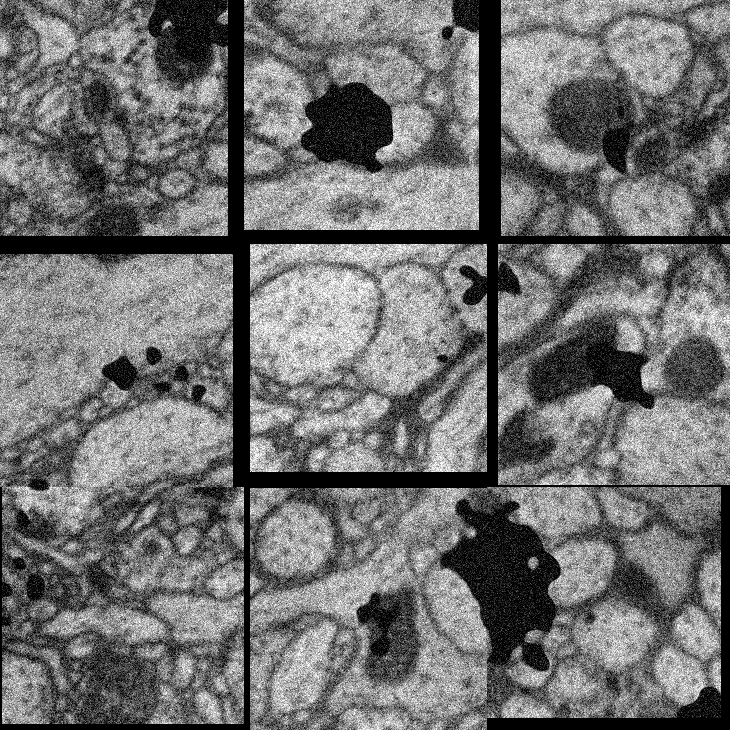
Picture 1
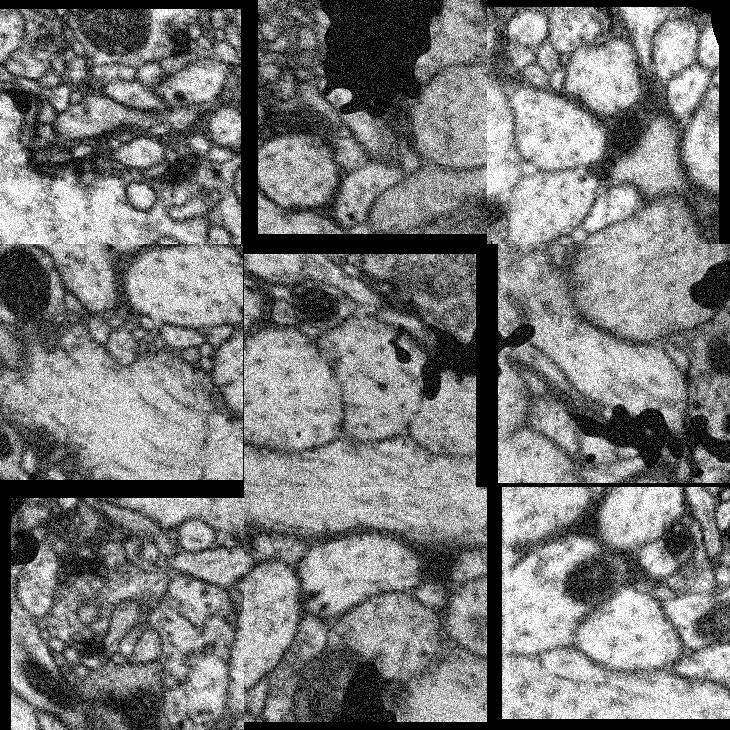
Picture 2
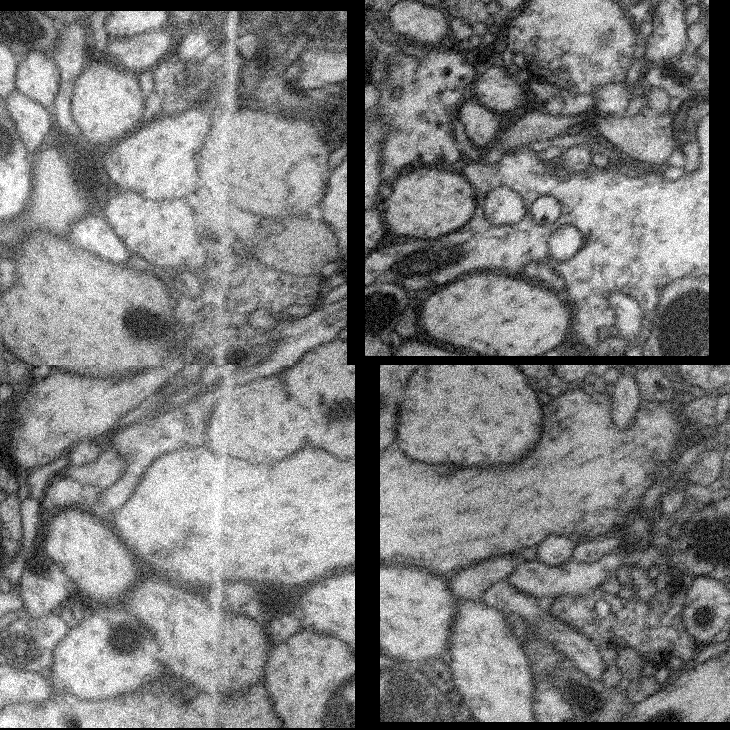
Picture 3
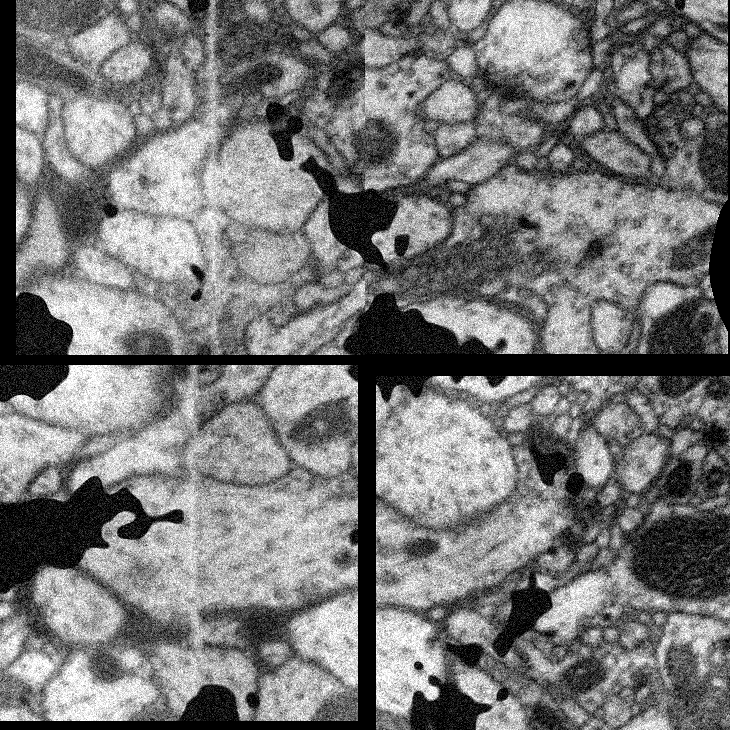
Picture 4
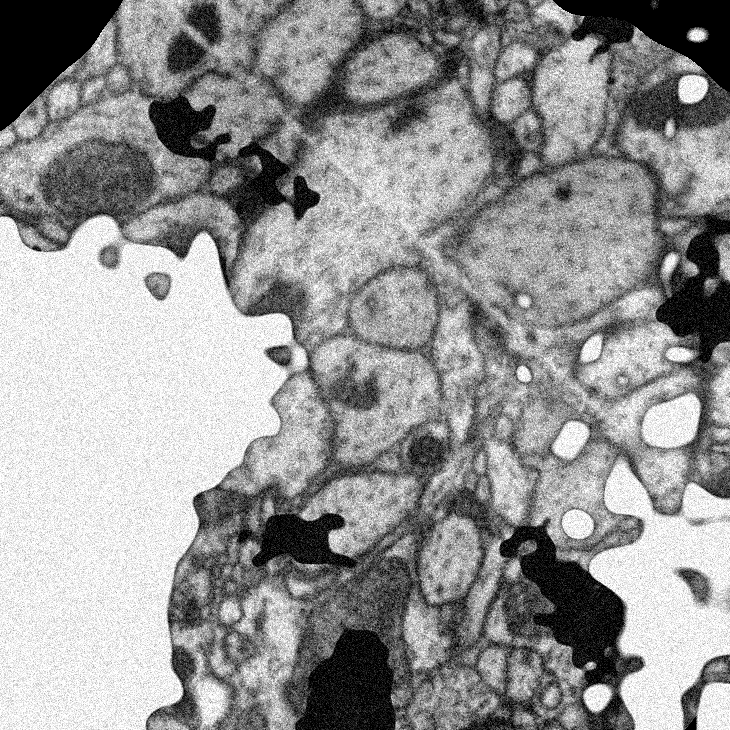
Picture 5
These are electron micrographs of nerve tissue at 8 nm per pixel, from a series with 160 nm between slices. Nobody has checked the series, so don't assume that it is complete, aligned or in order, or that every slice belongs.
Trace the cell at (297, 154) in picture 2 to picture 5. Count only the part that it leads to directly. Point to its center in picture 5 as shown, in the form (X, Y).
(448, 556)

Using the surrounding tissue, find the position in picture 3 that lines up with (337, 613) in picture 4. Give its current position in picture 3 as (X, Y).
(384, 591)

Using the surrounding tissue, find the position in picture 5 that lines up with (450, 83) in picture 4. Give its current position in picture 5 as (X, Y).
(531, 696)

